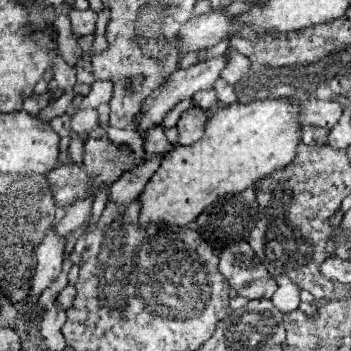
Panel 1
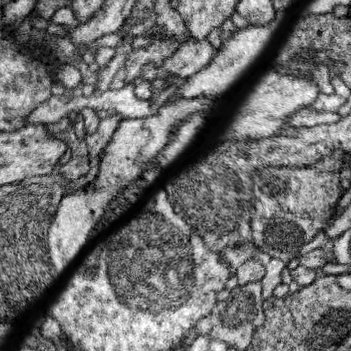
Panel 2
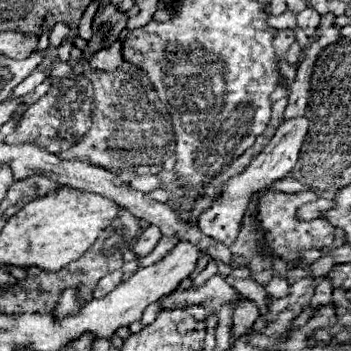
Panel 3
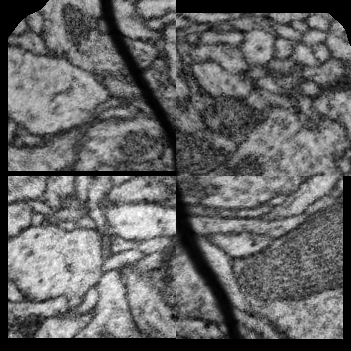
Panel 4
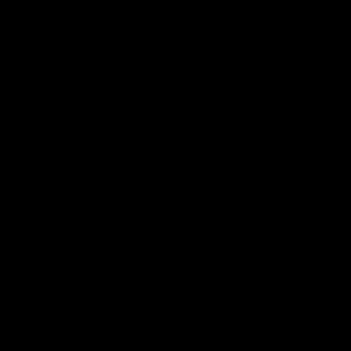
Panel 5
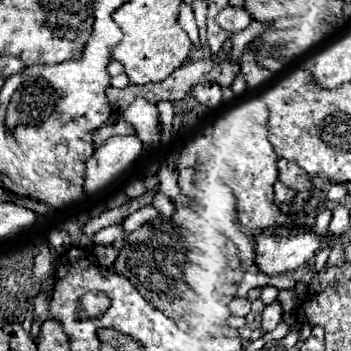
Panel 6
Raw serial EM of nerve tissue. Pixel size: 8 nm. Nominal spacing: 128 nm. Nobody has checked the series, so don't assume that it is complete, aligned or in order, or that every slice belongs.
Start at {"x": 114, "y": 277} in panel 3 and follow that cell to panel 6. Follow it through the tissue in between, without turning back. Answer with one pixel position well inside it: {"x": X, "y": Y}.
{"x": 232, "y": 19}

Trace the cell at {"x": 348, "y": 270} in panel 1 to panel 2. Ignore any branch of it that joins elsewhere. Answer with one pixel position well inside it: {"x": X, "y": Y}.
{"x": 315, "y": 260}

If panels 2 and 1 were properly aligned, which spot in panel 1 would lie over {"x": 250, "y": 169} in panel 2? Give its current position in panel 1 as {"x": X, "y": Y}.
{"x": 268, "y": 193}

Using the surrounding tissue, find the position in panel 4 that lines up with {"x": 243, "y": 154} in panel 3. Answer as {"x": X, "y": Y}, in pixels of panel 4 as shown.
{"x": 205, "y": 211}

